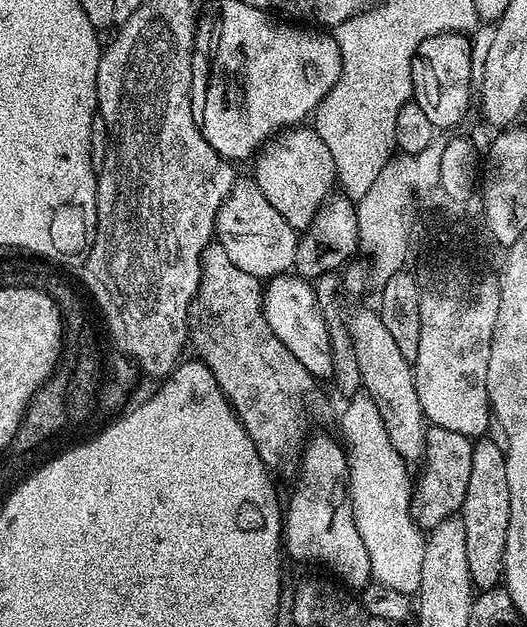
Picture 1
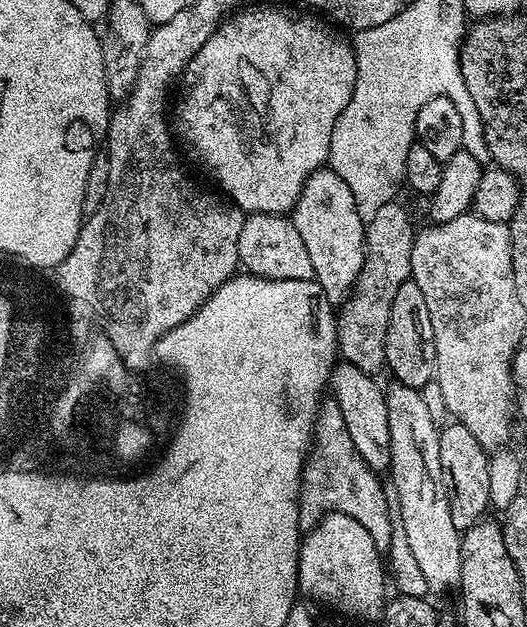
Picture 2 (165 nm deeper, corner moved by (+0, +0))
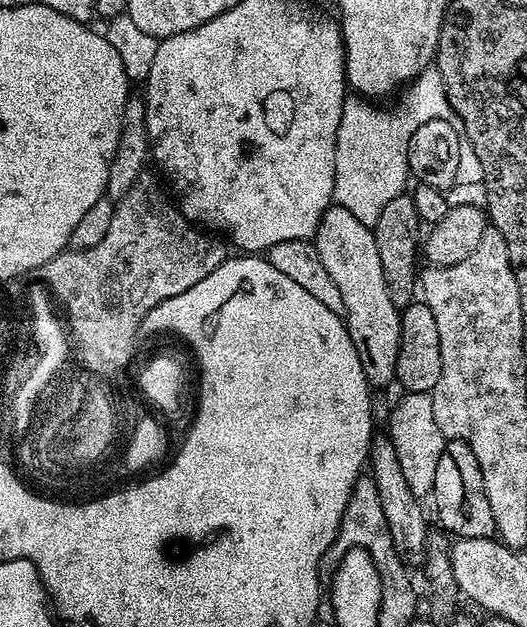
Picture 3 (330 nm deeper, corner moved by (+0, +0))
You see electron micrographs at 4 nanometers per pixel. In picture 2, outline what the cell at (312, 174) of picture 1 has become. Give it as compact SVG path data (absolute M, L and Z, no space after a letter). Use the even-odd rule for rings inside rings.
M331 167L318 169L302 186L302 194L291 210L290 219L306 245L306 254L310 254L314 280L323 299L332 306L343 304L356 284L364 261L366 221L358 214L358 206L354 206L350 186L346 186Z

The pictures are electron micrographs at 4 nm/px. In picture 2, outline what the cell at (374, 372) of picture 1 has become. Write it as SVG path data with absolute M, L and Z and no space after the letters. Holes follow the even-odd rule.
M393 383L388 388L387 413L389 415L391 468L394 500L398 502L398 522L406 530L406 540L413 551L431 593L446 592L459 585L461 576L460 537L451 517L449 496L445 489L441 468L439 427L431 420L430 410L421 391Z

